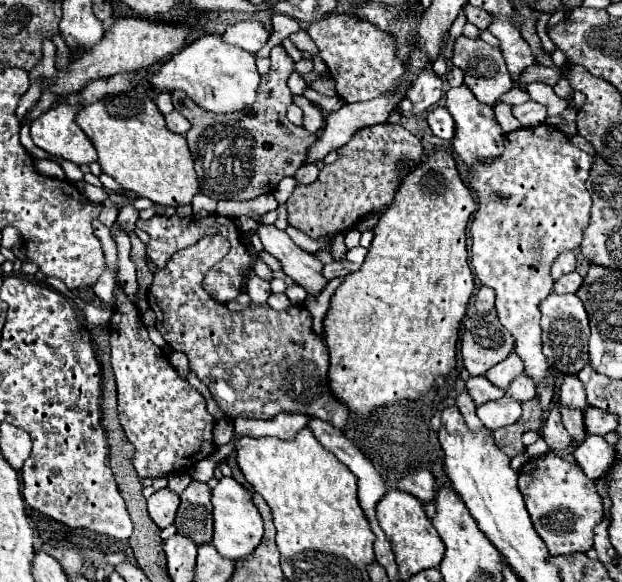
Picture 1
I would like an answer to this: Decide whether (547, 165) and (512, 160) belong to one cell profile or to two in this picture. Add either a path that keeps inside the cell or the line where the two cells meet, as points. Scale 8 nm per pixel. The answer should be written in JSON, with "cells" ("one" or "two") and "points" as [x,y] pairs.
{"cells":"one","points":[[535,159]]}

